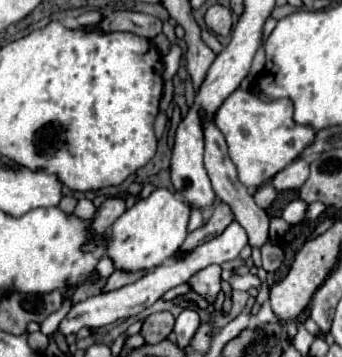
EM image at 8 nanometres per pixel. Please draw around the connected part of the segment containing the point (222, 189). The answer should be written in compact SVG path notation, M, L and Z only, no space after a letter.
M200 110L200 120L202 120L202 130L204 130L204 166L206 166L206 172L210 176L210 182L212 182L212 188L214 188L214 194L230 204L232 212L234 212L234 218L236 222L246 230L248 234L248 244L250 246L264 246L268 242L268 224L270 224L270 218L266 216L266 212L256 206L250 190L238 180L238 174L236 174L236 166L232 164L230 156L228 156L228 150L226 150L226 140L222 136L222 132L218 132L218 128L208 120L206 112Z

